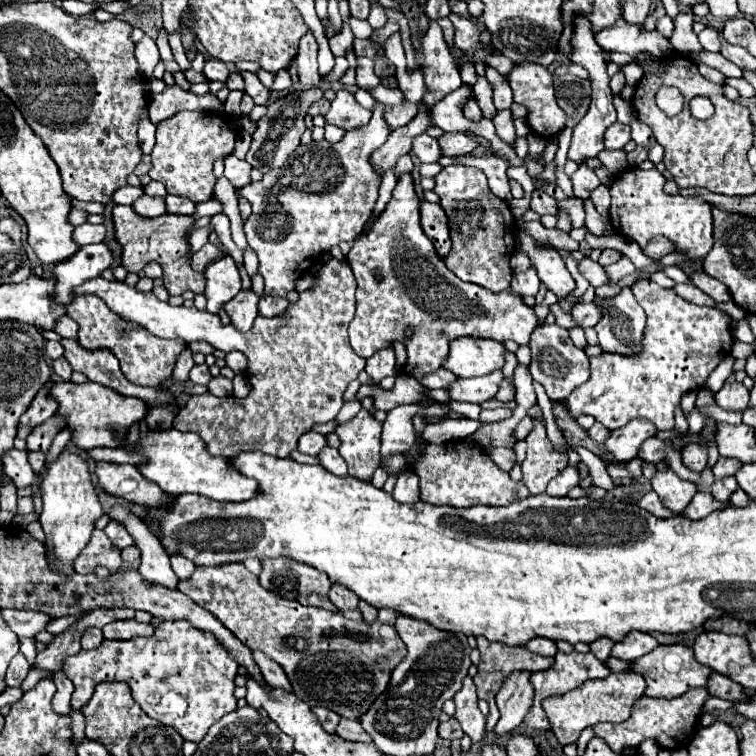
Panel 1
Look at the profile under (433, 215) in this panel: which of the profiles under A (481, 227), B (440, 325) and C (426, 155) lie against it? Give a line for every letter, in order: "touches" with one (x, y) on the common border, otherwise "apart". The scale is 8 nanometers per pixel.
A: touches (448, 229)
B: touches (426, 235)
C: apart

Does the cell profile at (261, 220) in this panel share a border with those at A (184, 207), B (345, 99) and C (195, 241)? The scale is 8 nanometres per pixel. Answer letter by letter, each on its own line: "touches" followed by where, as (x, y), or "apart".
A: apart
B: touches (362, 125)
C: apart

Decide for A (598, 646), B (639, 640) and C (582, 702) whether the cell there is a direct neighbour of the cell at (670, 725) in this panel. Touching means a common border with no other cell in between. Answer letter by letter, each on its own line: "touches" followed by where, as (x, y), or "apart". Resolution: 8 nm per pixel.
A: apart
B: apart
C: touches (623, 720)

